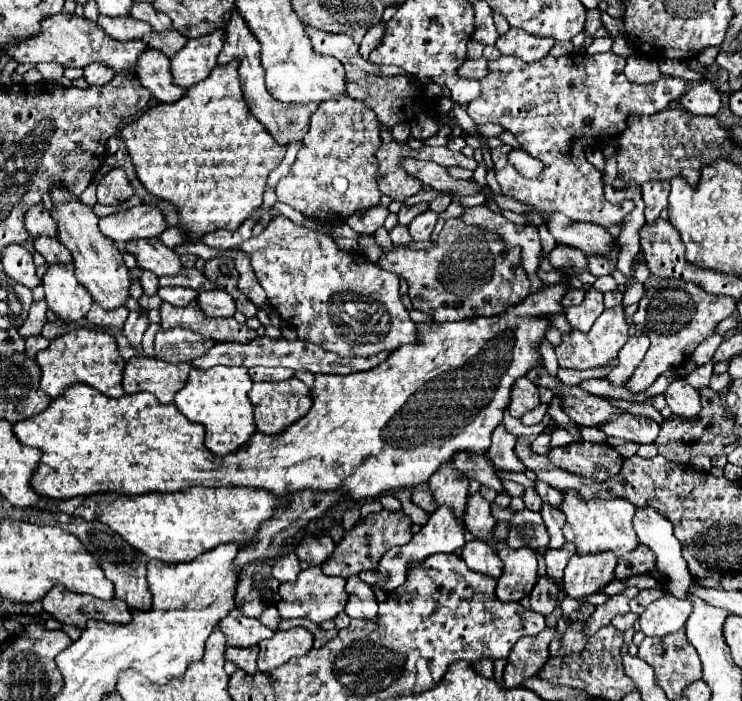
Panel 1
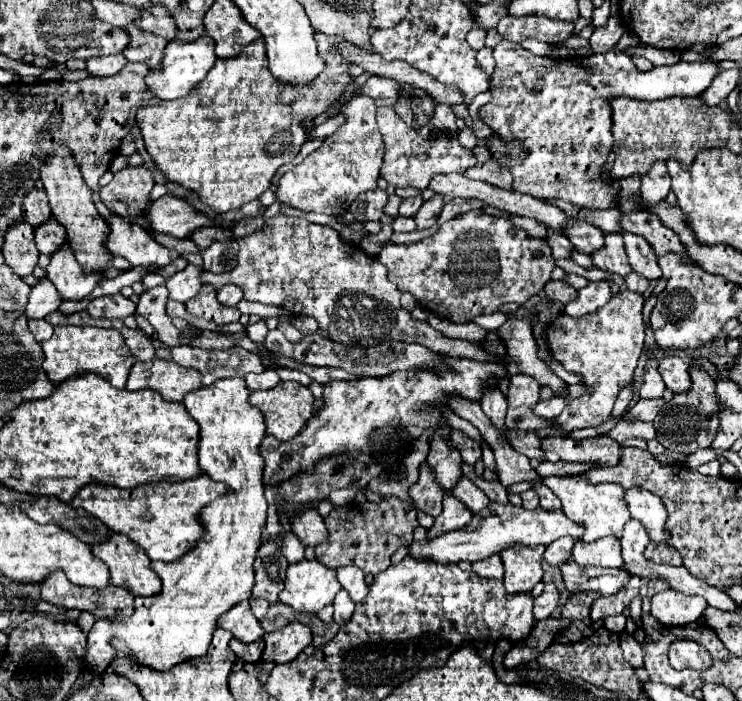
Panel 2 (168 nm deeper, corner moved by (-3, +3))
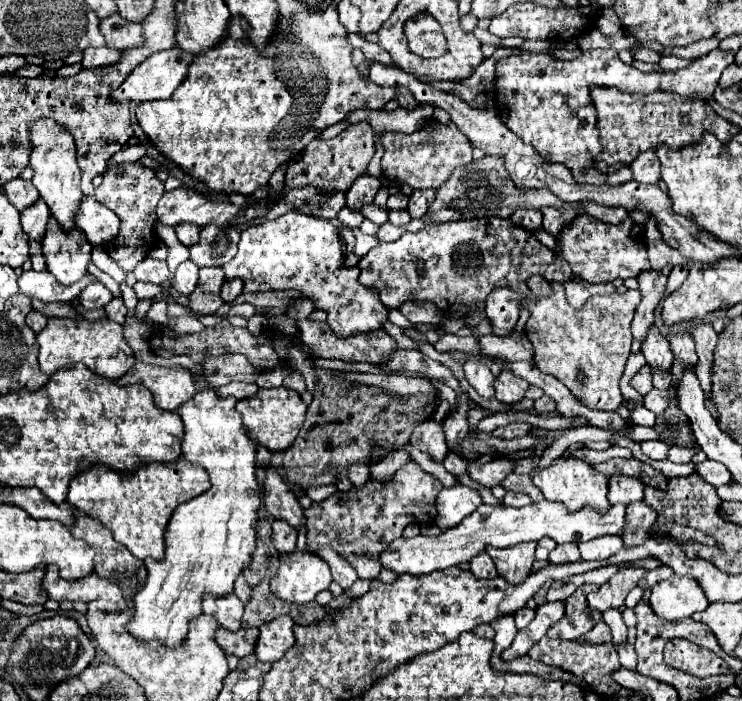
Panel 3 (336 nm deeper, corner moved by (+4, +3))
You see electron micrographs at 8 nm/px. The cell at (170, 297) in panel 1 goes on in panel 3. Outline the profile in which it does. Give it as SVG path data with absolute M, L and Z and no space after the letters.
M186 260L184 264L180 264L176 268L176 274L174 274L174 282L172 282L172 288L182 294L182 296L188 296L194 292L198 284L198 268L196 264L192 264L192 260Z

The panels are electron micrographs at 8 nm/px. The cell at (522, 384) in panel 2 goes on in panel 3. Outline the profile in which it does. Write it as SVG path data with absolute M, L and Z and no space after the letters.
M500 372L494 388L496 388L496 400L504 404L514 404L524 398L524 392L528 390L528 382L520 380L518 376L512 376L512 372Z

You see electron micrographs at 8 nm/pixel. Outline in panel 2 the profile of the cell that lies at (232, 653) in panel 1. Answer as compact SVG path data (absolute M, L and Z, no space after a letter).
M233 638L229 642L231 650L237 654L237 658L241 658L243 662L259 662L261 660L261 652L263 652L263 640L255 640L251 644L243 644L241 640Z

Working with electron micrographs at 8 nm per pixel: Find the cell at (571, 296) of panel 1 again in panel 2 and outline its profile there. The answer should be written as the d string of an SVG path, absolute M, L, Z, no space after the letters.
M549 280L543 290L545 290L545 294L547 294L549 300L557 300L557 302L561 302L561 304L567 304L567 302L575 300L575 296L577 296L577 290L575 290L573 286L569 286L567 282Z

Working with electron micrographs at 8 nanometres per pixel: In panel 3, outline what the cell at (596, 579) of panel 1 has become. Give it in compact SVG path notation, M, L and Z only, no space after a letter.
M600 536L596 540L578 544L578 548L580 548L582 560L586 560L586 562L608 560L622 548L622 540L620 540L620 536Z

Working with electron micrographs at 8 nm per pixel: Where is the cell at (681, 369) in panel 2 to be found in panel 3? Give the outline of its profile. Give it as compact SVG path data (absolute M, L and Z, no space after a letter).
M654 326L650 328L648 340L642 344L642 354L646 356L646 362L648 362L652 368L658 368L658 370L662 370L662 372L670 372L674 354L672 354L672 350L670 350L668 340L666 340Z

